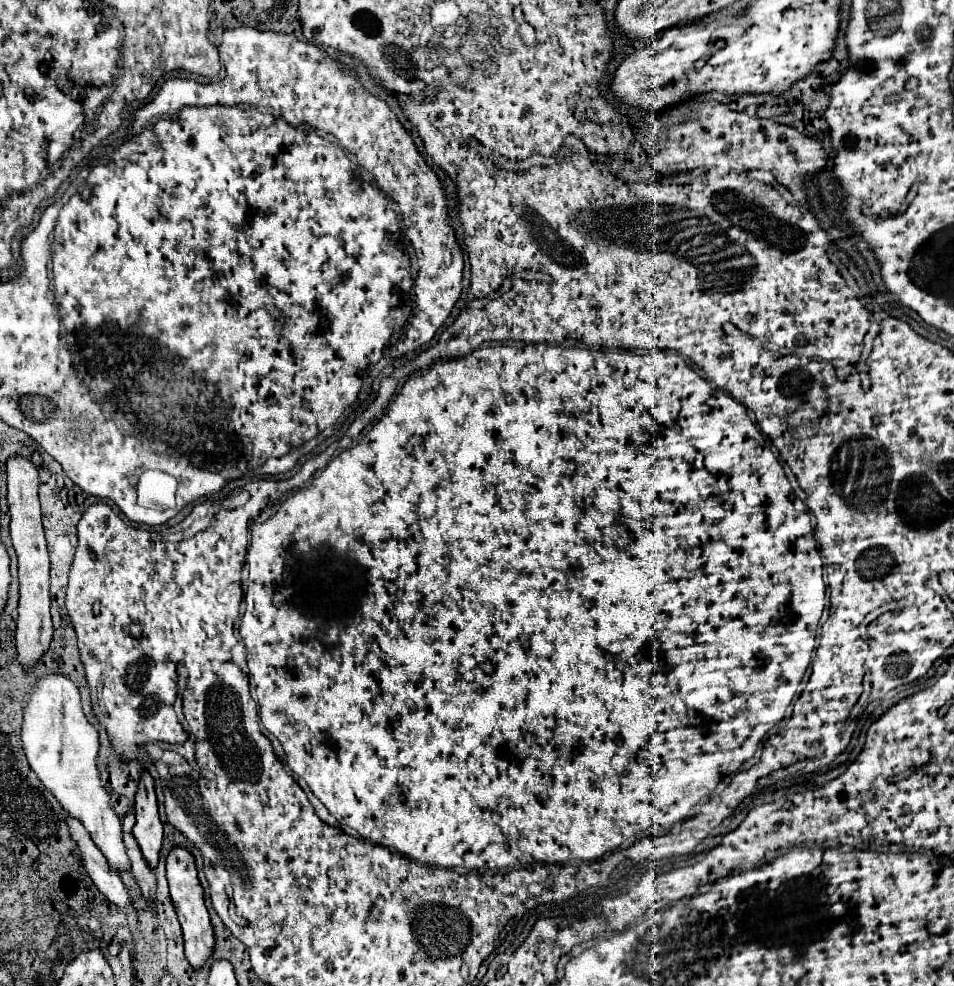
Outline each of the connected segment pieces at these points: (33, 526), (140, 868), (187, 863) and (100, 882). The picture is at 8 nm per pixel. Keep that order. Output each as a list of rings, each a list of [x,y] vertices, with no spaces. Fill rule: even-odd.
[[[13,456],[7,460],[7,502],[9,502],[9,514],[11,514],[11,542],[19,558],[19,618],[17,618],[17,630],[15,630],[15,642],[17,642],[17,660],[23,666],[35,664],[49,648],[53,626],[51,626],[51,614],[49,614],[49,556],[45,546],[45,534],[41,524],[41,510],[39,510],[39,498],[37,498],[37,486],[39,476],[37,468],[21,458]]]
[[[129,810],[125,816],[123,816],[123,842],[125,842],[125,848],[127,848],[127,856],[131,860],[131,872],[143,892],[143,898],[153,902],[155,900],[155,874],[153,870],[149,868],[147,860],[143,858],[141,850],[139,850],[139,844],[135,842],[131,830],[133,830],[133,824],[135,824],[135,814],[133,810]]]
[[[171,848],[167,854],[167,880],[169,880],[169,890],[171,890],[171,900],[175,904],[175,912],[179,916],[181,928],[183,928],[183,938],[185,938],[185,956],[193,968],[199,968],[205,964],[205,960],[211,956],[213,950],[213,926],[205,908],[203,900],[203,888],[197,878],[197,868],[195,868],[195,856],[185,850],[185,848]]]
[[[67,816],[67,824],[69,824],[69,830],[71,830],[71,838],[77,842],[79,850],[83,854],[85,870],[87,870],[89,878],[93,880],[93,884],[99,888],[99,892],[119,908],[129,906],[133,902],[129,898],[129,888],[123,884],[119,874],[113,868],[109,868],[105,856],[93,844],[89,832],[85,832],[85,828],[71,816]]]

